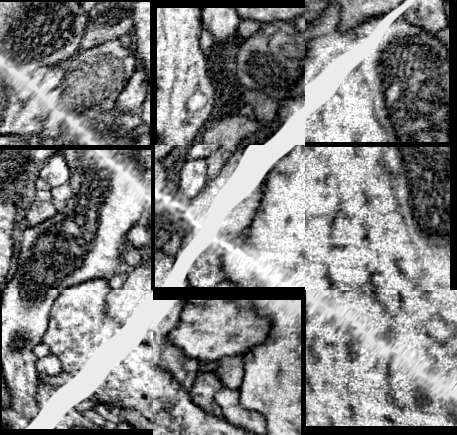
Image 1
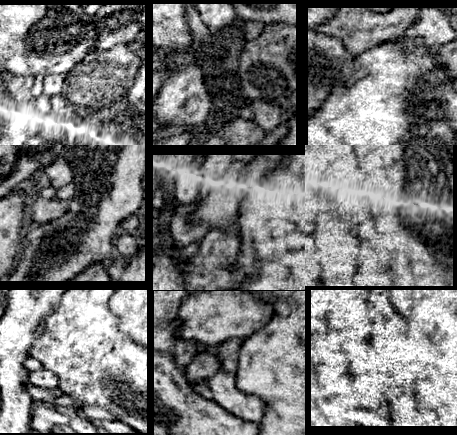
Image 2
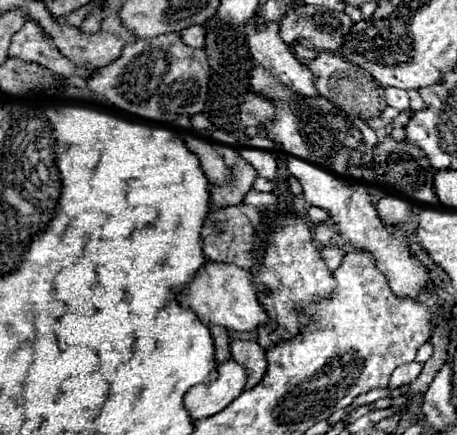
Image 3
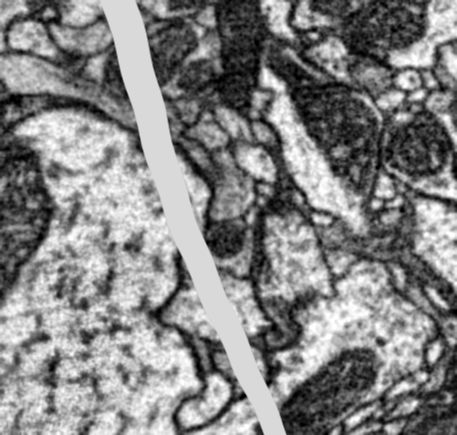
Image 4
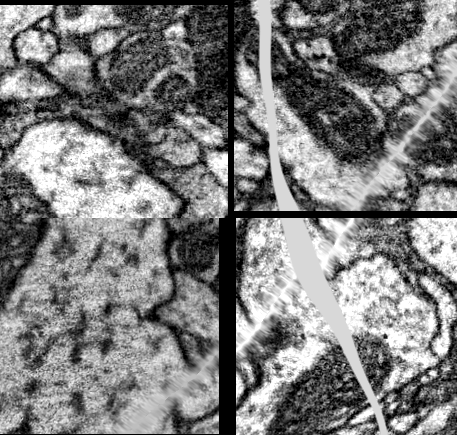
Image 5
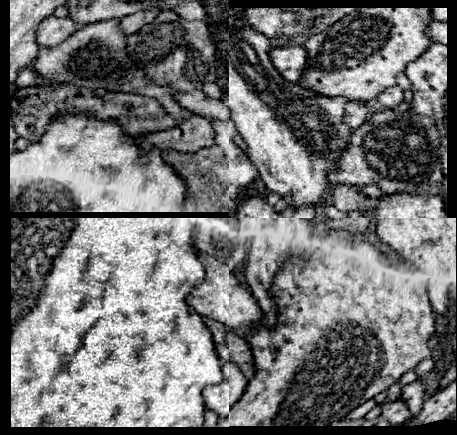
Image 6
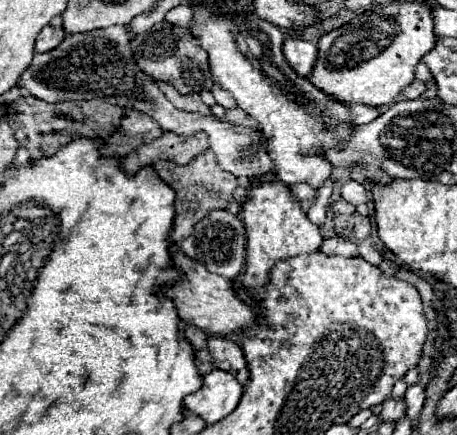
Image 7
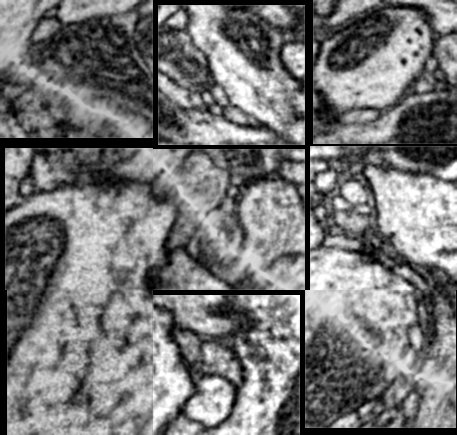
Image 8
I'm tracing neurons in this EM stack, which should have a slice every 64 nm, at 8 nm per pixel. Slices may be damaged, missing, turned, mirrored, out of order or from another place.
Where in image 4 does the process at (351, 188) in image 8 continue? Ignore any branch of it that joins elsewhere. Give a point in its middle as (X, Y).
(384, 189)

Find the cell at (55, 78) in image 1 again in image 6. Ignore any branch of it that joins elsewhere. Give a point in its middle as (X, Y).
(394, 96)

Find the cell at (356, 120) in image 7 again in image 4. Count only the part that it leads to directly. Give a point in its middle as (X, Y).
(390, 101)

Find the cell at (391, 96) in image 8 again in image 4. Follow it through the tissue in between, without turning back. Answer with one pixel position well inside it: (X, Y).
(419, 17)

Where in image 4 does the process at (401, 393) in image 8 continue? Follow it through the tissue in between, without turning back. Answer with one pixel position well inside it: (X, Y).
(393, 429)

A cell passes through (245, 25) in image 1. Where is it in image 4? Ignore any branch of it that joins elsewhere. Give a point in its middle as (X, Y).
(207, 17)

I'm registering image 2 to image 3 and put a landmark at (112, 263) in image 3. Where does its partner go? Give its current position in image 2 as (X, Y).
(337, 272)

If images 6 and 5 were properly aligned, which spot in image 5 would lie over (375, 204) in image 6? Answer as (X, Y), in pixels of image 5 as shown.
(410, 185)

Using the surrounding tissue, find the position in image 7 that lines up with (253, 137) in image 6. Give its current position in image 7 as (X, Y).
(268, 131)

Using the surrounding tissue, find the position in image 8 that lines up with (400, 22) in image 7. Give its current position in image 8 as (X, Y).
(405, 18)

